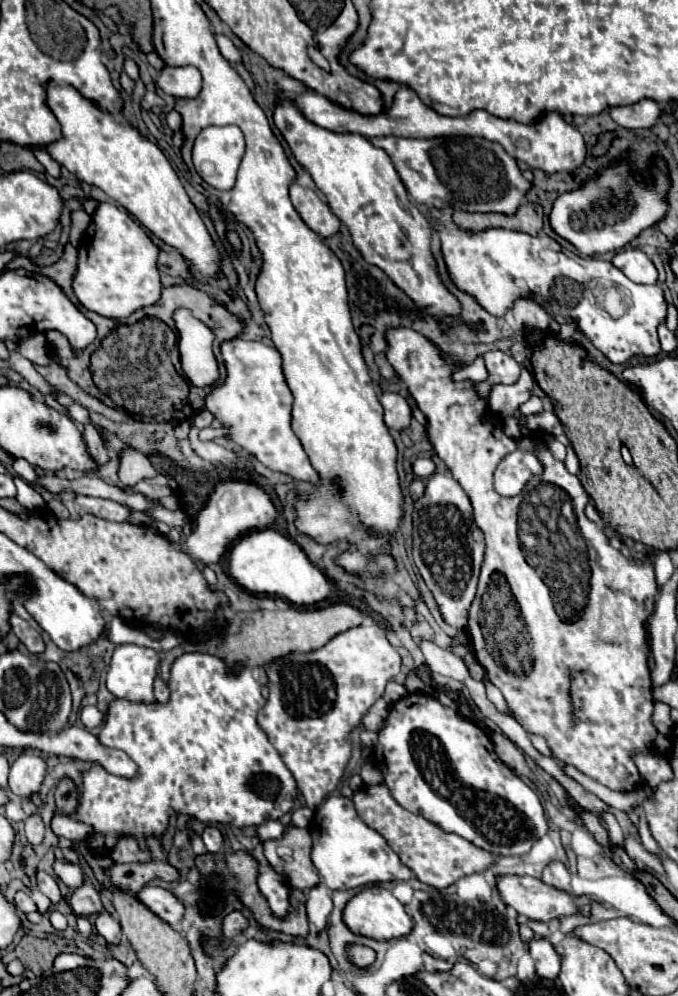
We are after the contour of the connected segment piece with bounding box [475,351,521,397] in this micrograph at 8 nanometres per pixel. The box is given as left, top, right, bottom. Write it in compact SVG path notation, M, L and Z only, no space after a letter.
M487 351L485 365L488 371L487 381L477 383L475 387L479 397L488 397L495 383L511 385L519 379L519 363L503 351Z

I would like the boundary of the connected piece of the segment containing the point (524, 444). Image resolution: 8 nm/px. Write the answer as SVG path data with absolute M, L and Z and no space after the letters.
M529 435L523 437L517 451L509 453L495 471L495 491L499 495L517 495L521 493L523 485L537 473L541 473L541 463L535 457L537 443L543 443L543 437Z

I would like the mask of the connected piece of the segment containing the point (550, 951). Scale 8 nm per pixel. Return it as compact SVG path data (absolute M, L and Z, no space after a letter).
M533 937L529 941L529 953L535 961L535 969L537 975L545 977L545 979L555 979L559 975L561 969L561 957L555 951L553 943L549 943L547 939L537 939Z

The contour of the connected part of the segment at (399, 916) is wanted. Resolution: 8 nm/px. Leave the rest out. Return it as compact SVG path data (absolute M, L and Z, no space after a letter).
M363 889L355 897L351 897L343 909L343 921L349 927L349 931L363 935L363 937L377 939L377 941L397 939L397 937L407 935L413 929L413 921L409 917L409 913L405 911L405 905L401 905L387 889L383 889L383 891Z

